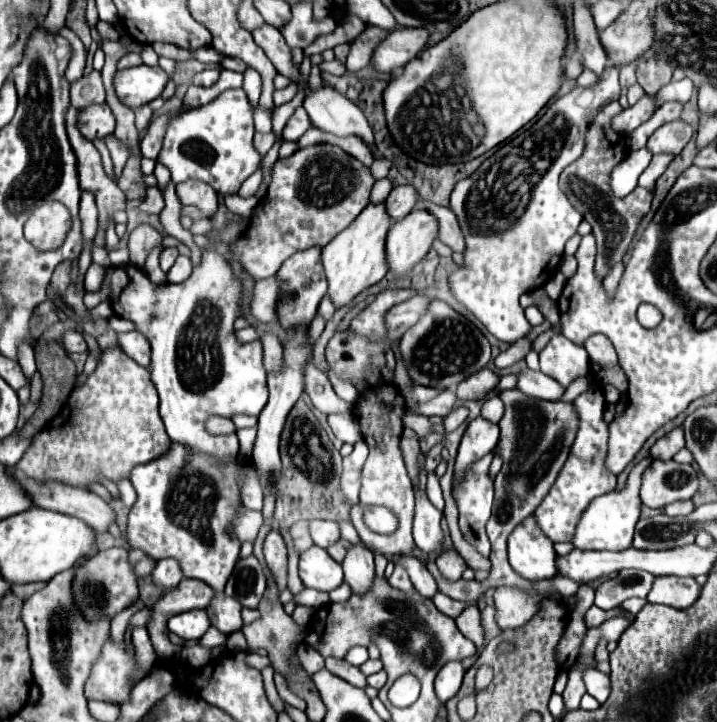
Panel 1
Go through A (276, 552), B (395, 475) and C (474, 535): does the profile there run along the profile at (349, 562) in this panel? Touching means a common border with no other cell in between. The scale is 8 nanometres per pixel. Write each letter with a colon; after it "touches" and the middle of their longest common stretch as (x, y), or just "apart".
A: apart
B: touches (367, 547)
C: apart

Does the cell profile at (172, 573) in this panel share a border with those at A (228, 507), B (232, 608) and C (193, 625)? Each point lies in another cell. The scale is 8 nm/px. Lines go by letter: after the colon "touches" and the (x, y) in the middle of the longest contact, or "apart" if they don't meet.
A: touches (177, 562)
B: apart
C: apart

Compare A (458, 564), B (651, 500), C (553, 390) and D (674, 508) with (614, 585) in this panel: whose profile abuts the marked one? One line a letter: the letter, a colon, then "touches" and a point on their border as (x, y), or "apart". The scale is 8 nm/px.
A: apart
B: apart
C: apart
D: apart

